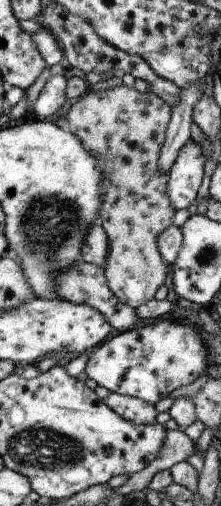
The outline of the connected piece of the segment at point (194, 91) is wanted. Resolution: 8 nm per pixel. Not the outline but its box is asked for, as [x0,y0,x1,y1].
[157,82,202,173]

